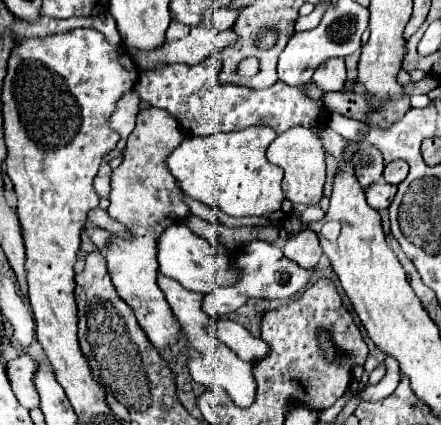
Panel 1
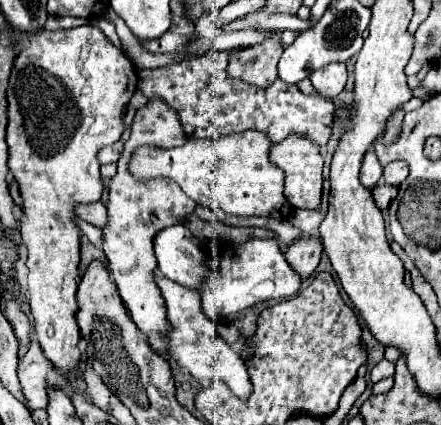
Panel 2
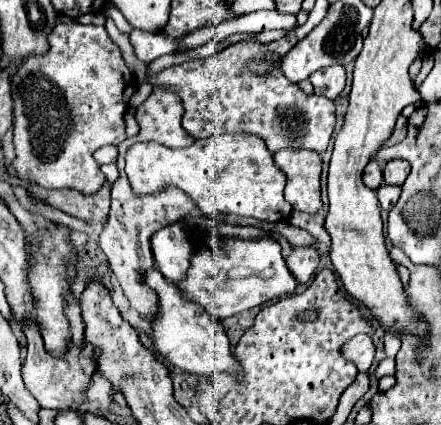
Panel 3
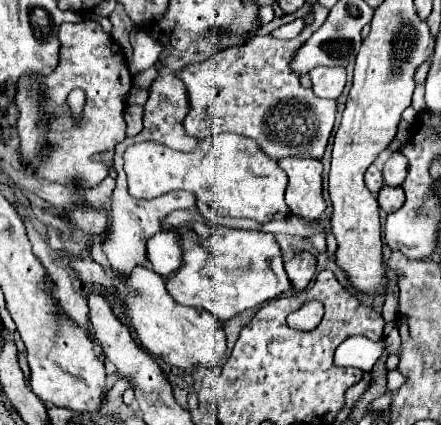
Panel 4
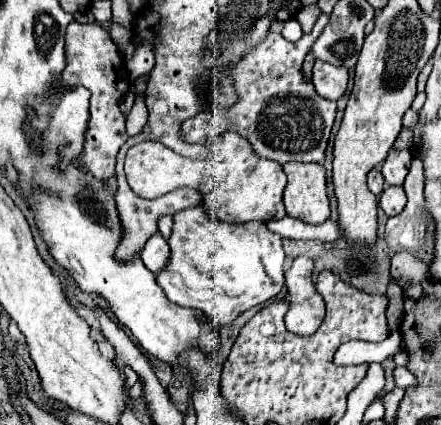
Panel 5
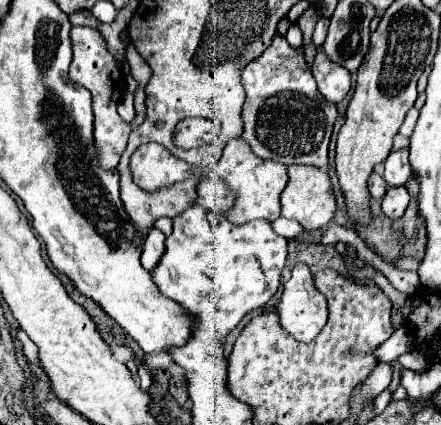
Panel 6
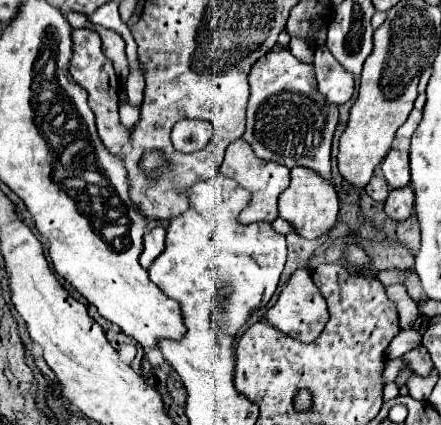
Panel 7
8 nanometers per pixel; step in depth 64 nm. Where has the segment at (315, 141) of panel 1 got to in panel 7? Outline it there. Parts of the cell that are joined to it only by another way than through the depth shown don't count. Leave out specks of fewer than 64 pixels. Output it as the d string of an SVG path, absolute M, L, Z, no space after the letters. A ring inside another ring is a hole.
M296 166L292 168L292 182L290 186L280 194L278 200L278 214L286 222L294 226L294 230L308 240L316 240L330 232L330 228L336 224L338 218L338 194L330 182L326 182L322 176L318 176L314 170Z

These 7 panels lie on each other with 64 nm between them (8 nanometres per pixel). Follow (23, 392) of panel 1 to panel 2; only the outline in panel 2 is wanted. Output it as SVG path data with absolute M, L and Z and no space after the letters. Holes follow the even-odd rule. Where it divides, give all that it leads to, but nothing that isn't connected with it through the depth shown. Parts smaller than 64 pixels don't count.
M36 340L30 342L30 350L18 364L18 378L28 400L28 408L46 408L48 406L48 384L46 374L54 370L54 364L44 356Z

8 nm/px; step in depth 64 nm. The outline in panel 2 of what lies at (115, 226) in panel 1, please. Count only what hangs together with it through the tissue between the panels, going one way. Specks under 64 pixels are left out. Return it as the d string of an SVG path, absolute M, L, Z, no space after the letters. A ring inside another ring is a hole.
M98 200L96 204L78 204L76 208L76 216L80 220L86 220L90 222L92 226L98 226L98 228L104 228L106 226L106 206L102 200Z

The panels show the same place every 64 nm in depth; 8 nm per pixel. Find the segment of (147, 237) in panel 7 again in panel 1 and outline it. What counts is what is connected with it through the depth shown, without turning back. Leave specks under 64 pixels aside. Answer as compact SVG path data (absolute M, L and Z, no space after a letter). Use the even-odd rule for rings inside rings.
M172 224L166 232L162 232L158 246L158 271L168 278L180 282L186 290L196 290L200 294L208 294L210 290L222 286L231 286L238 272L232 266L232 252L224 246L212 246L204 238L196 236L186 224Z

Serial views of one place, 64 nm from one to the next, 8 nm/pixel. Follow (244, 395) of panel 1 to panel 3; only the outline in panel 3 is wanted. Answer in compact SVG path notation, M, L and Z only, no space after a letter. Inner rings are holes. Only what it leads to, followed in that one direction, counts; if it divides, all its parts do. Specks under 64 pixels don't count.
M156 268L146 270L142 278L144 284L152 288L158 296L158 314L156 320L150 322L150 332L152 332L150 340L158 350L158 354L162 354L170 364L192 374L212 376L220 372L240 372L240 366L232 356L224 326L216 318L204 312L198 304L184 300L180 296L180 290L176 290L174 284L168 284L166 278Z

